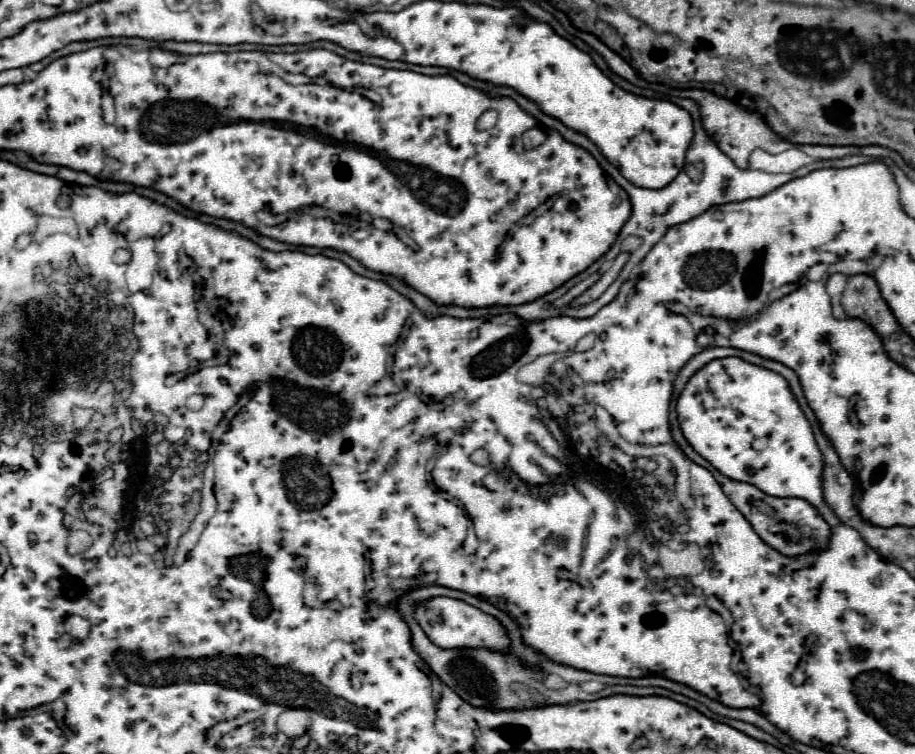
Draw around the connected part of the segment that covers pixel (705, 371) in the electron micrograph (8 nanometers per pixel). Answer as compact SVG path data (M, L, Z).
M739 357L715 359L689 379L677 401L677 417L691 447L725 477L751 483L773 497L801 497L811 505L815 501L825 501L821 485L823 455L815 443L805 413L791 393L789 383L779 373L747 363Z

